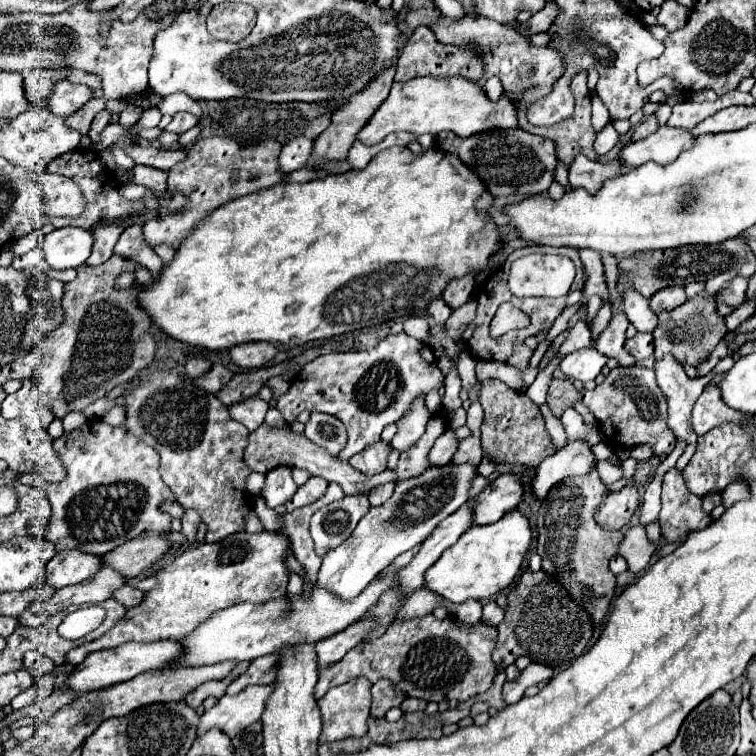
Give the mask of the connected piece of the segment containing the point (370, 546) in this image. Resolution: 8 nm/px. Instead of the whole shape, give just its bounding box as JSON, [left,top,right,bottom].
[317,462,477,600]

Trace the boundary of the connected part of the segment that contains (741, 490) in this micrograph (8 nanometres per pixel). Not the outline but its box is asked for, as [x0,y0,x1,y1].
[721,482,750,508]

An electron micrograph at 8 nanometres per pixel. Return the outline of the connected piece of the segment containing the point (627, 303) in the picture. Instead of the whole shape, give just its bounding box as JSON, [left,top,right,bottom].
[623,286,657,332]

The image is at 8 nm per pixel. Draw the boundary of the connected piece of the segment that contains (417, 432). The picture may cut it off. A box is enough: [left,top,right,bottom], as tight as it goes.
[391,398,431,452]

